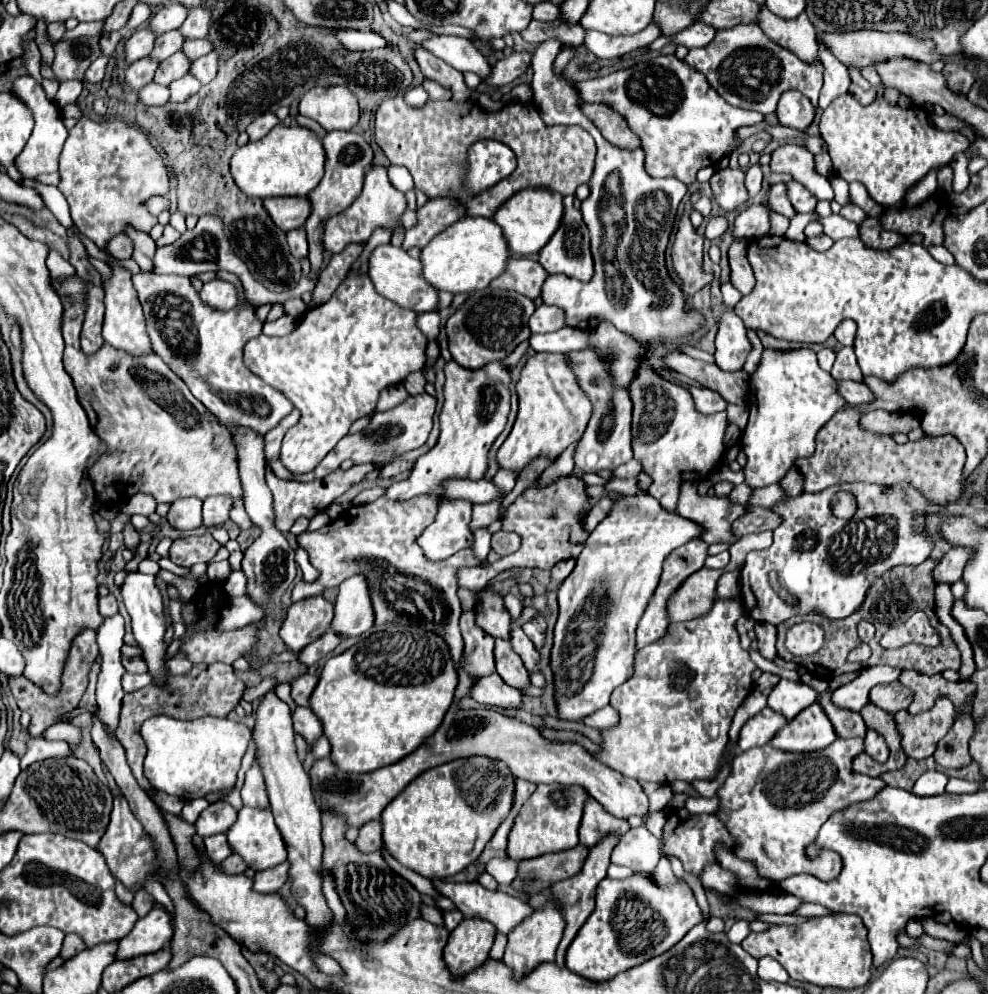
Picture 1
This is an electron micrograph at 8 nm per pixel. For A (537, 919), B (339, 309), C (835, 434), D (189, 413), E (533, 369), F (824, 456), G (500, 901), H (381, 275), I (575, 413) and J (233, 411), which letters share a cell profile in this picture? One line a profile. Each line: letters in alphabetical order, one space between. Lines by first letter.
A
B
C F
D
E I
G
H
J

